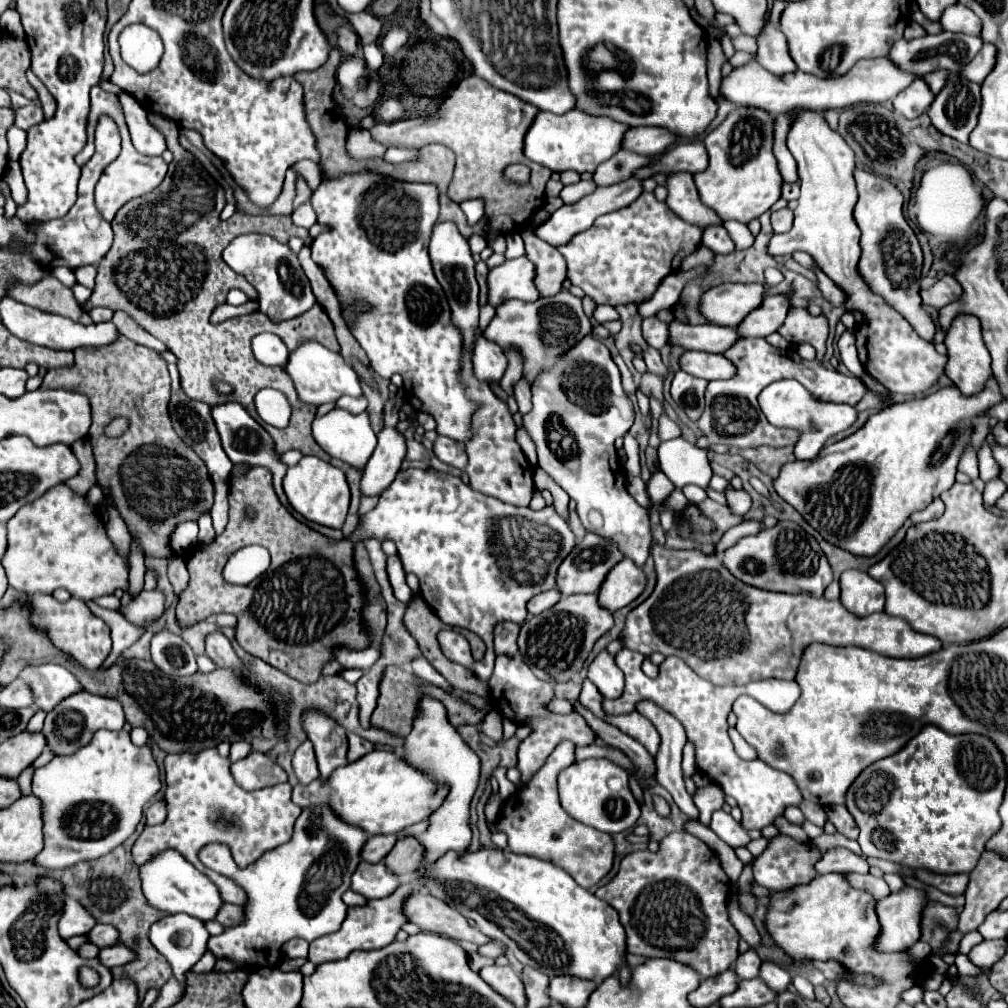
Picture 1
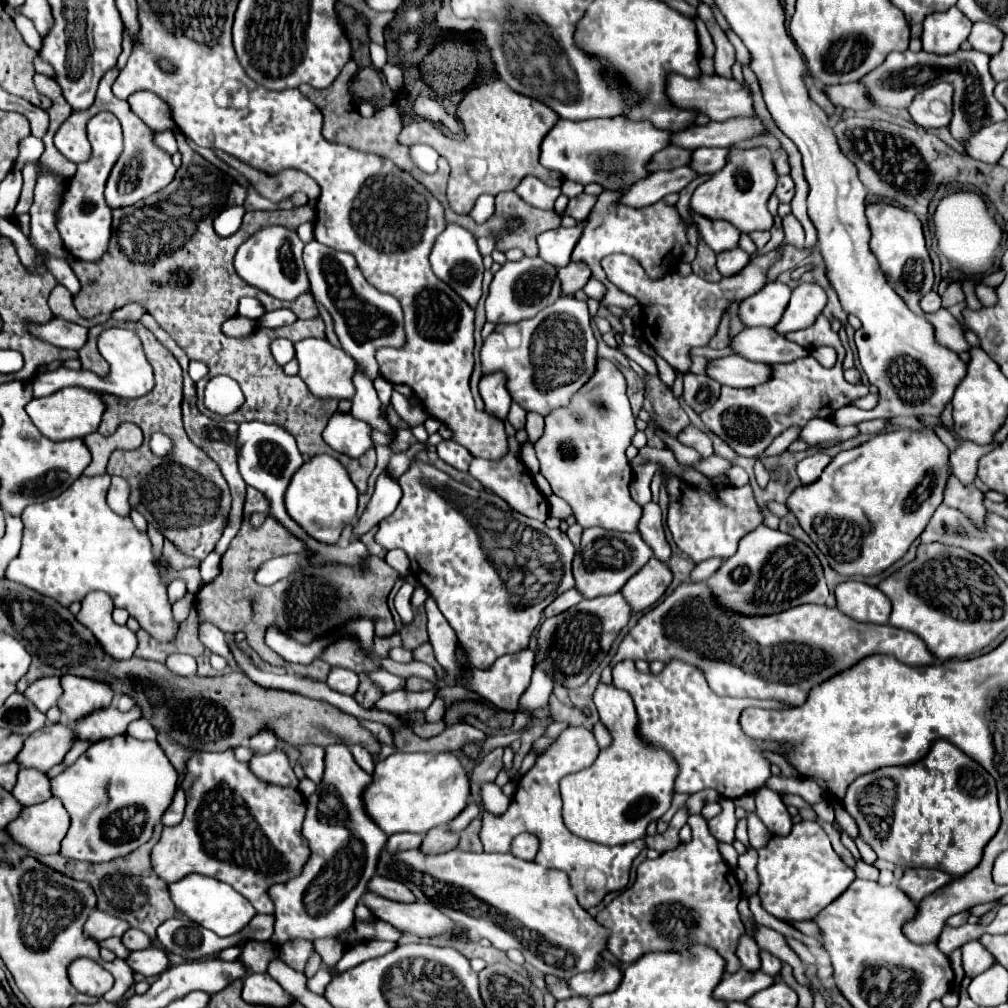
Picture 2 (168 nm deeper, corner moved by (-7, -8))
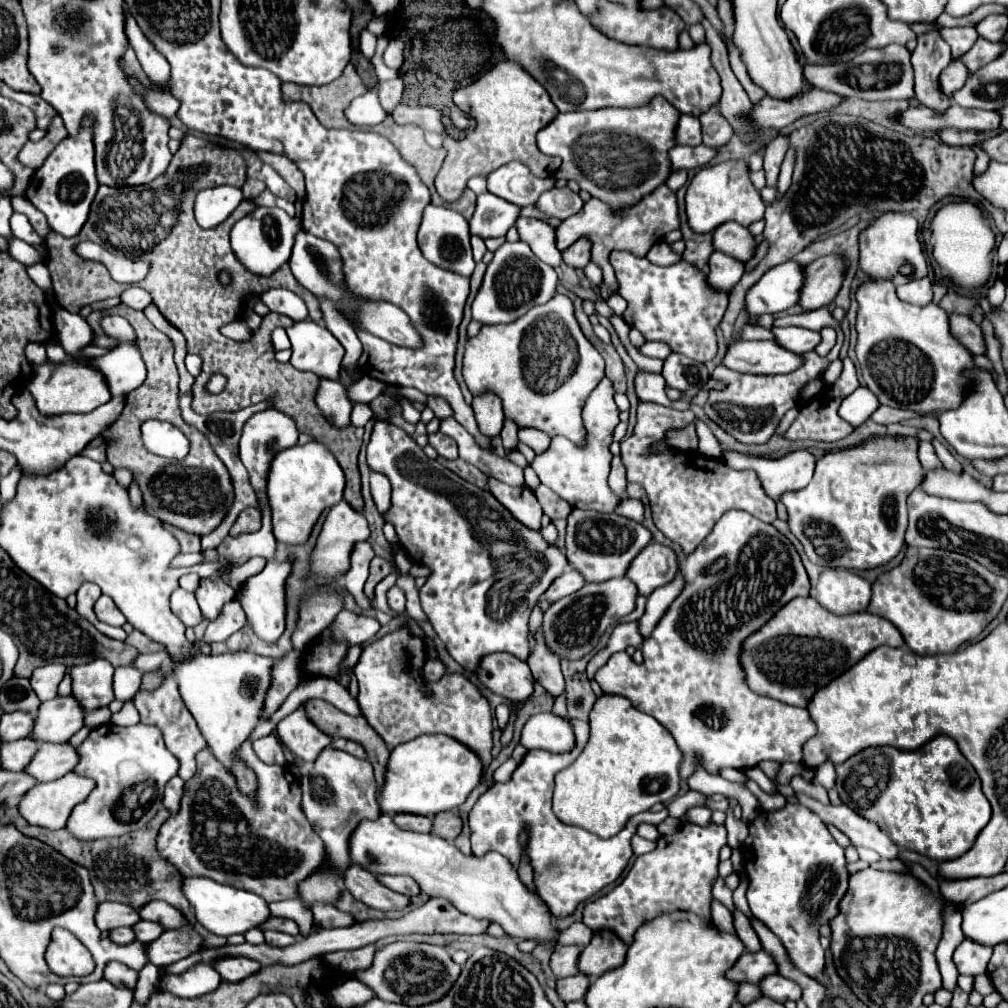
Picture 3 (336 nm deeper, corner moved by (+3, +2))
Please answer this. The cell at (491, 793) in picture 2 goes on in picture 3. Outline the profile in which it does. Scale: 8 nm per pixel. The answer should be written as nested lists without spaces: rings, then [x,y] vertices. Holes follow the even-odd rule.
[[[400,626],[392,634],[368,644],[354,668],[360,684],[358,702],[364,718],[384,738],[388,748],[408,742],[424,732],[452,736],[480,756],[486,772],[492,750],[492,714],[488,700],[460,674],[446,674],[442,680],[426,684],[422,678],[424,660],[424,640],[412,636],[408,626]]]

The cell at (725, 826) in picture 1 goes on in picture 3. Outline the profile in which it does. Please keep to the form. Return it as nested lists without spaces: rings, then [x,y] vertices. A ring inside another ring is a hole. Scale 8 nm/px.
[[[692,808],[686,814],[686,820],[692,822],[692,824],[698,824],[698,826],[708,826],[712,822],[712,810],[708,810],[708,808]]]

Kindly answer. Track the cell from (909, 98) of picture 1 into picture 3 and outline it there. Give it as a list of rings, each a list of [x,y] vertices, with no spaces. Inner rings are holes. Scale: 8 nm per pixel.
[[[950,62],[950,66],[946,70],[942,70],[942,78],[940,78],[942,90],[946,90],[946,96],[952,98],[952,92],[960,90],[964,86],[966,78],[968,78],[966,66],[960,62]]]

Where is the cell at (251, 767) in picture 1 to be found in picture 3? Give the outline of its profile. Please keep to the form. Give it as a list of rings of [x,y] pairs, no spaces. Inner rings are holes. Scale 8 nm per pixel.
[[[274,734],[264,736],[264,738],[260,738],[260,740],[254,740],[254,742],[252,742],[252,748],[254,748],[254,752],[258,754],[258,758],[260,758],[262,762],[266,762],[266,764],[278,764],[278,766],[284,766],[284,764],[286,764],[284,752],[282,752],[284,748],[282,748],[280,740],[278,740]]]

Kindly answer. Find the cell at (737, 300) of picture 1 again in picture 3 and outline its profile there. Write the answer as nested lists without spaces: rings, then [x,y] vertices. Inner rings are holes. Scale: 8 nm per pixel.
[[[794,260],[770,268],[746,294],[750,316],[776,314],[794,306],[802,286],[802,266]]]

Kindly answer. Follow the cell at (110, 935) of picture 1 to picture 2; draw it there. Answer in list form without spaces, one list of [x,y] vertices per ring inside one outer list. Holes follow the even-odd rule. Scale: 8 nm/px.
[[[130,928],[130,930],[122,936],[122,942],[124,942],[126,948],[130,948],[130,950],[144,950],[144,948],[150,948],[150,946],[152,946],[150,936],[146,936],[142,930],[136,930],[136,928]]]

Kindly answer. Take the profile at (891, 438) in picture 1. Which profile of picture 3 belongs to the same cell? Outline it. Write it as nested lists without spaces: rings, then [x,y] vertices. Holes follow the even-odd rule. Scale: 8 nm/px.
[[[876,436],[856,446],[826,452],[814,470],[812,482],[796,492],[782,494],[780,502],[788,508],[792,534],[802,542],[808,558],[822,568],[870,570],[890,562],[904,544],[908,526],[908,496],[922,486],[924,468],[918,462],[916,436]]]

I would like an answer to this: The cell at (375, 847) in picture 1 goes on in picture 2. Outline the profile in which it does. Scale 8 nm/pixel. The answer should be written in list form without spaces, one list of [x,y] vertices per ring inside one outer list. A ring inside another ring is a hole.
[[[404,832],[404,834],[392,834],[388,838],[388,844],[386,848],[390,848],[392,852],[398,852],[398,850],[408,850],[408,848],[418,848],[422,844],[424,836],[422,834],[410,834],[410,832]]]

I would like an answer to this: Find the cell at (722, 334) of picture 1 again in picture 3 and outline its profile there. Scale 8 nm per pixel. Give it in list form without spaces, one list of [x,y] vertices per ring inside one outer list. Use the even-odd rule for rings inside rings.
[[[772,326],[770,330],[774,334],[774,340],[782,348],[786,348],[786,350],[790,350],[794,354],[810,352],[820,342],[820,334],[818,332],[812,332],[812,330],[806,330],[806,328],[796,328],[796,326],[778,328],[778,326]]]

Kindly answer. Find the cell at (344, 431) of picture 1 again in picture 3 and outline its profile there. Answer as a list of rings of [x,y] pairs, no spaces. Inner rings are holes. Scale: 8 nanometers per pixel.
[[[320,380],[320,388],[316,392],[316,406],[320,408],[326,422],[338,428],[350,426],[352,402],[346,396],[344,384],[336,380]]]

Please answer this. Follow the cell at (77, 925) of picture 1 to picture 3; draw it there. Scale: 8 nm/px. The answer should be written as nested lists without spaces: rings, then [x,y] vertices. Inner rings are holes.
[[[100,902],[96,906],[96,914],[94,914],[96,926],[102,932],[108,932],[112,928],[118,926],[132,926],[140,920],[138,912],[126,904],[118,904],[118,902]]]

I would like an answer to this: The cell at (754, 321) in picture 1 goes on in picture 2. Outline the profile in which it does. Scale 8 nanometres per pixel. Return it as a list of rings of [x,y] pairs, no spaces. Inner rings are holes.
[[[802,282],[792,290],[792,300],[776,326],[780,334],[792,332],[792,330],[802,330],[814,324],[814,320],[822,314],[824,306],[828,302],[828,296],[822,286]]]

